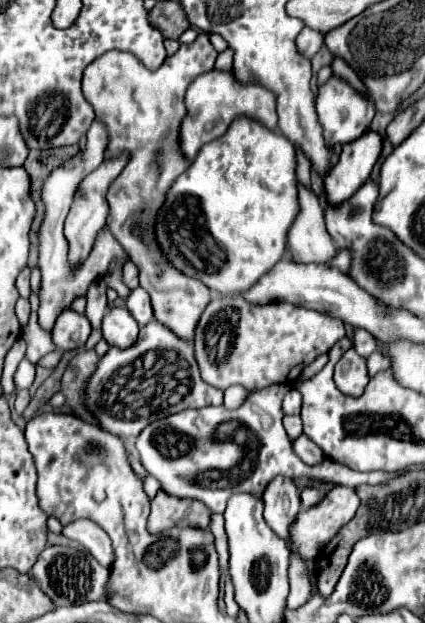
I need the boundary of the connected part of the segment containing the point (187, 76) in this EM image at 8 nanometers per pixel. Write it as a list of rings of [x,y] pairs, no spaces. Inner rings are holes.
[[[199,32],[191,44],[181,44],[173,56],[167,56],[155,72],[147,70],[133,54],[121,50],[109,50],[83,72],[83,94],[109,130],[111,140],[105,158],[119,156],[123,150],[131,152],[129,166],[123,168],[107,194],[111,208],[107,226],[139,268],[141,288],[151,296],[155,318],[183,340],[193,340],[197,320],[211,302],[211,292],[205,284],[181,274],[167,262],[155,242],[153,226],[169,186],[189,168],[189,162],[181,158],[177,140],[185,116],[185,90],[197,76],[213,70],[215,58],[217,50],[209,42],[209,34]]]

